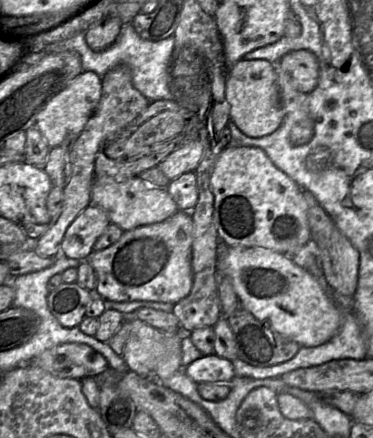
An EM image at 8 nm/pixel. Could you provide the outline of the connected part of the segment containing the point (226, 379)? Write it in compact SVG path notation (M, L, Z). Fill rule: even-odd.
M216 354L203 355L182 370L197 383L230 383L236 377L232 361Z

